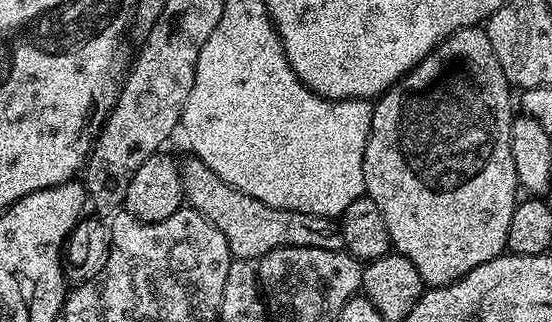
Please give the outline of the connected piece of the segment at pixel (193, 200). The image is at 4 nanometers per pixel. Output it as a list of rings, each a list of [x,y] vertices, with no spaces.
[[[194,157],[182,160],[181,170],[183,173],[183,194],[186,202],[196,211],[201,212],[213,225],[217,225],[217,229],[221,229],[234,258],[258,261],[263,255],[269,254],[271,250],[278,247],[316,247],[317,249],[333,251],[344,250],[343,232],[335,219],[317,217],[309,213],[297,213],[289,209],[273,209],[269,205],[257,201],[257,197],[253,197],[249,193],[241,193],[241,189],[221,181],[221,177],[217,177],[217,173],[213,173],[213,169],[209,169],[209,165],[205,165],[200,159]]]

